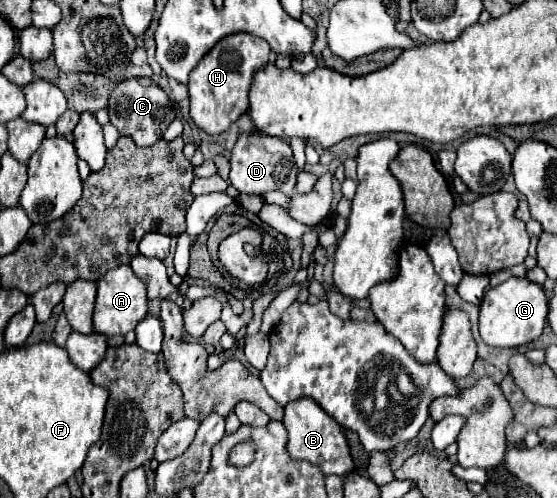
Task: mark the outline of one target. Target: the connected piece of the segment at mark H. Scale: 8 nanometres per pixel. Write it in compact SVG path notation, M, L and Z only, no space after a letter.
M229 35L199 61L189 75L187 87L191 97L191 119L201 131L219 135L249 109L249 89L253 77L267 63L269 53L271 49L263 43L263 39L255 39L253 35Z

